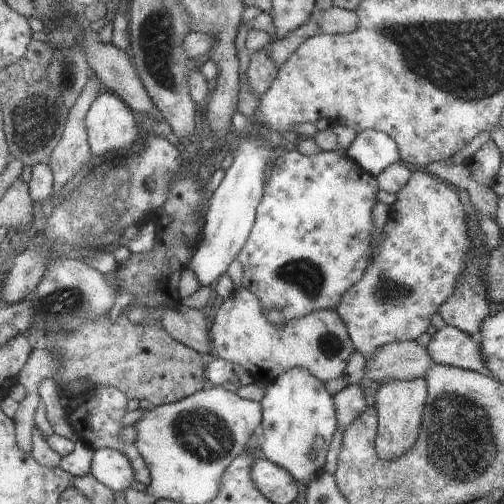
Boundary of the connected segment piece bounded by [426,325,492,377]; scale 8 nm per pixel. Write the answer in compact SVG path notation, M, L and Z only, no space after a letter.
M445 325L431 337L426 350L432 362L492 377L480 352L482 338L479 335L470 336L455 327Z

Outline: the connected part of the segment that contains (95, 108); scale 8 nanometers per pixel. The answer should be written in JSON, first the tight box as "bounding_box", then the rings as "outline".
{"bounding_box":[86,89,140,156],"outline":[[[107,89],[102,90],[88,110],[86,118],[88,143],[92,144],[92,154],[100,156],[110,151],[119,154],[121,150],[130,150],[134,142],[140,138],[140,130],[134,118],[122,99]]]}

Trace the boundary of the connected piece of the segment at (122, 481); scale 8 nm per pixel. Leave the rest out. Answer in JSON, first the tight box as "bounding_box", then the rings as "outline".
{"bounding_box":[91,448,135,491],"outline":[[[110,448],[95,450],[91,461],[91,474],[113,491],[126,491],[135,483],[128,458],[122,452]]]}

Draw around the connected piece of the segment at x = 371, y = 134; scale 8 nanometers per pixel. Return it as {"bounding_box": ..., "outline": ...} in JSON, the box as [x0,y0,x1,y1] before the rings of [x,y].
{"bounding_box":[347,130,400,176],"outline":[[[364,130],[357,134],[347,157],[371,176],[378,176],[384,168],[400,162],[398,144],[392,136],[376,130]]]}

